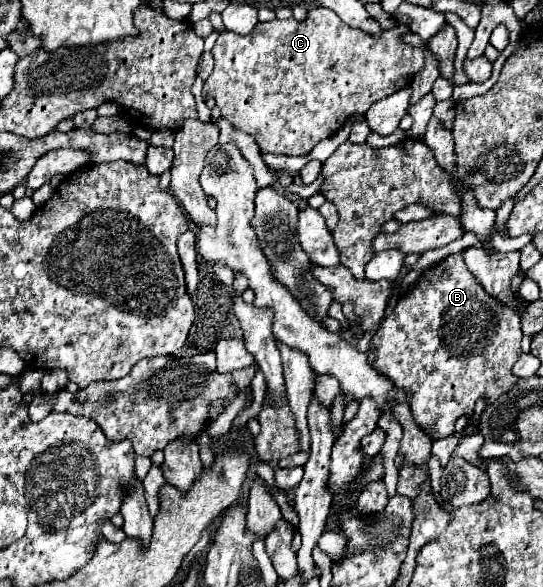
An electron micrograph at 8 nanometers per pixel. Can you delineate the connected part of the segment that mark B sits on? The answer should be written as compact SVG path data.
M455 253L455 255L449 255L447 259L443 259L441 263L429 267L425 273L421 273L419 281L415 283L415 287L407 293L403 293L393 309L393 313L389 317L385 317L385 321L381 323L381 327L377 329L377 333L373 335L371 343L373 343L373 353L375 353L375 359L373 359L373 367L377 371L381 371L383 375L387 375L397 387L403 387L407 391L413 393L413 399L411 399L411 409L413 409L413 417L417 421L417 425L421 429L425 429L427 433L431 433L435 439L441 439L441 437L449 437L455 429L455 421L459 417L467 417L467 423L473 425L473 405L477 403L477 399L487 399L489 405L493 401L497 401L497 397L501 397L503 393L509 393L509 389L513 389L513 385L517 385L519 377L513 375L513 365L515 361L519 359L521 355L521 337L523 337L523 331L521 331L521 323L519 323L519 313L515 309L507 309L505 305L501 305L497 299L493 299L489 293L485 293L485 289L475 281L475 277L471 277L469 269L465 267L465 261L461 259L461 253Z

